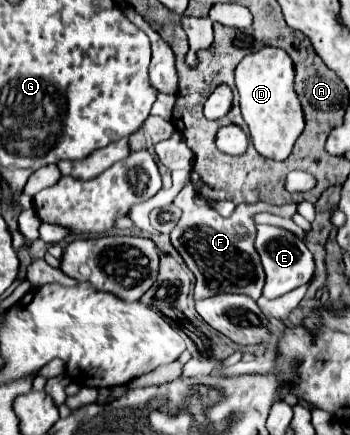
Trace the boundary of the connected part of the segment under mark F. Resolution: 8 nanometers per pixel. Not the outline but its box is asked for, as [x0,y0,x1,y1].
[172,182,296,300]

